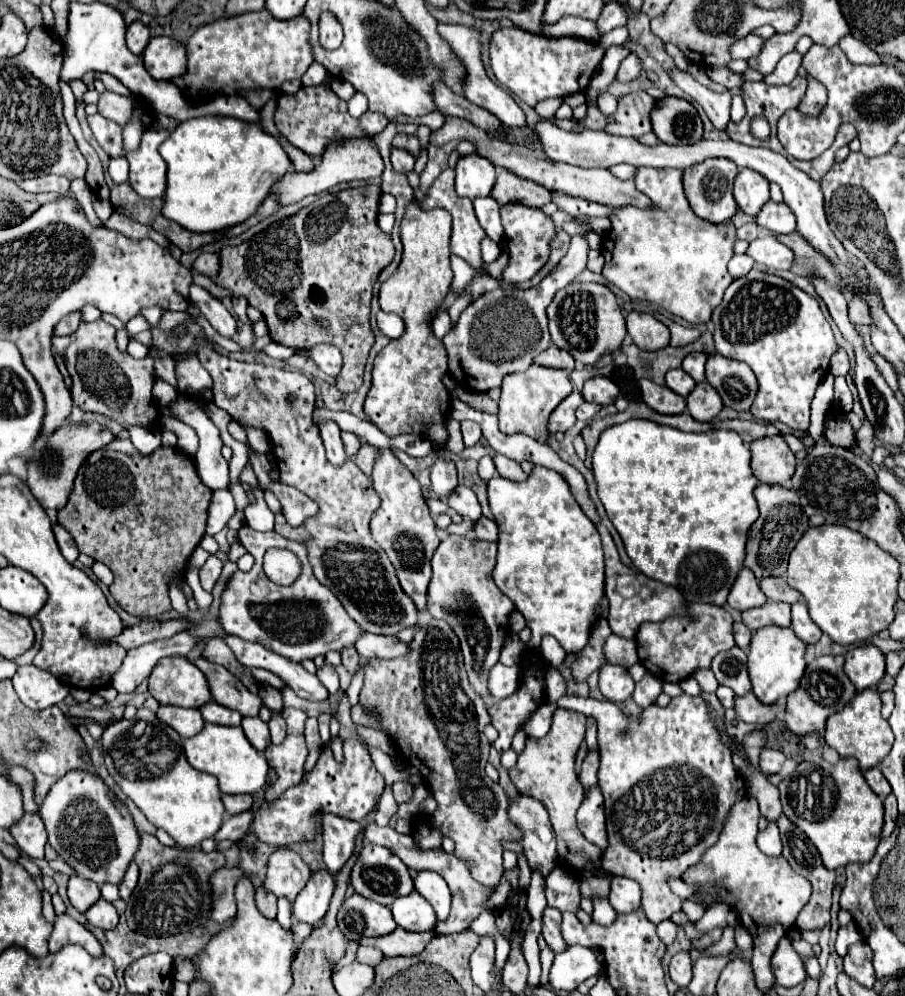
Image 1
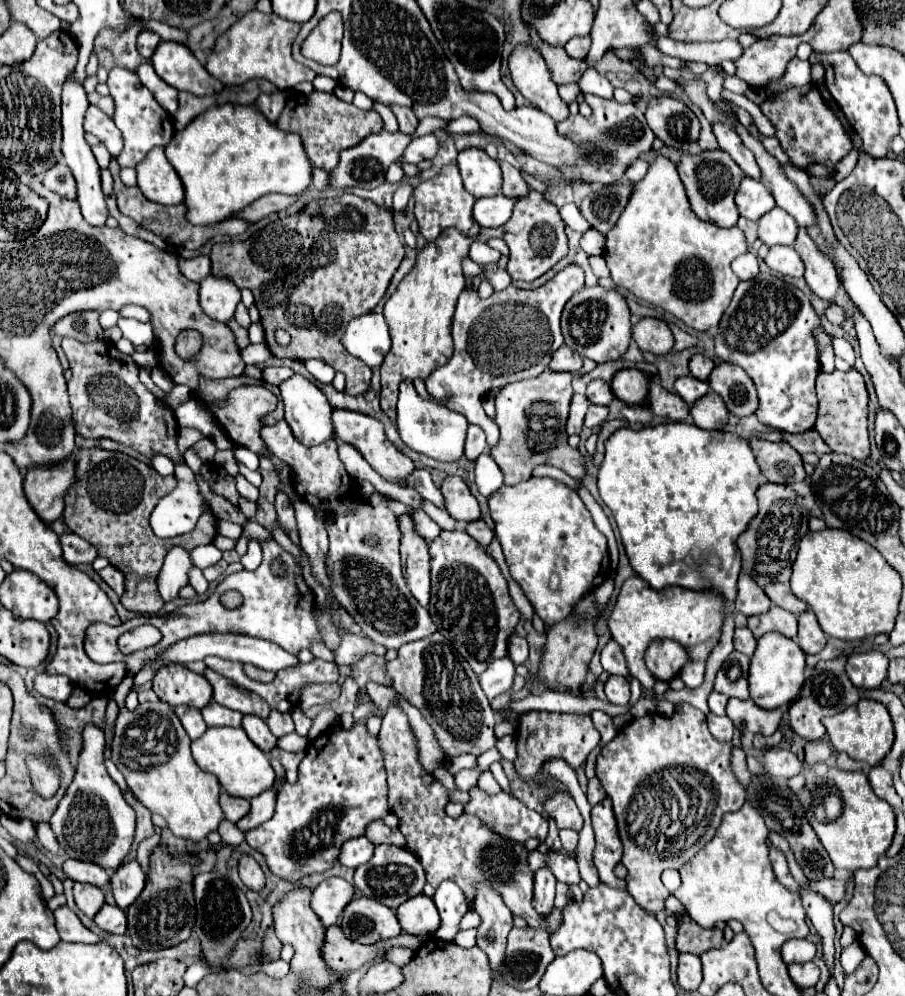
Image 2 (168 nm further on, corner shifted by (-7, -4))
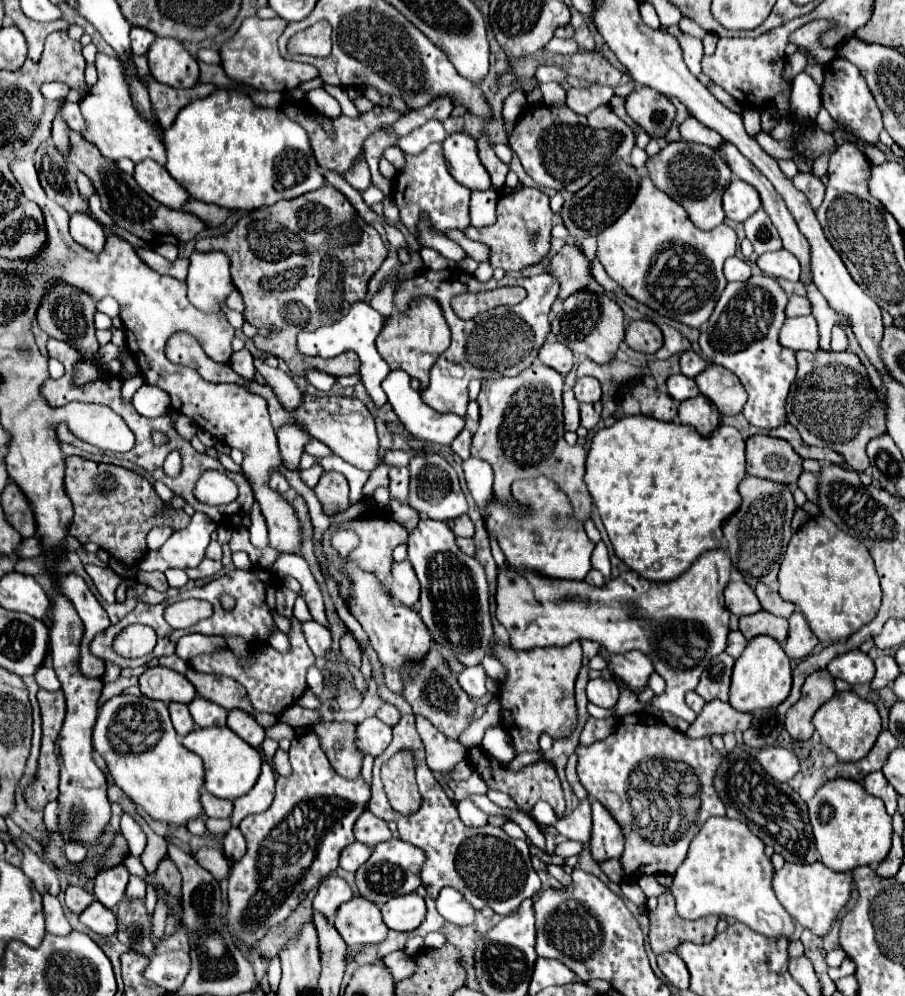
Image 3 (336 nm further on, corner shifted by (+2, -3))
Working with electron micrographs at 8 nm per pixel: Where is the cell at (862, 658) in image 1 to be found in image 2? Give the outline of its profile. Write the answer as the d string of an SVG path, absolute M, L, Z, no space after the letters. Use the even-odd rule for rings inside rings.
M880 650L860 652L848 656L846 674L856 688L878 688L888 674L888 658Z

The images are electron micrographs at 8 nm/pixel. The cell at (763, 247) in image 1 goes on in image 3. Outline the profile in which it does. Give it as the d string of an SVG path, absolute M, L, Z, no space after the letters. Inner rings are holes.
M779 249L775 253L763 253L757 259L757 267L769 277L775 277L775 279L783 277L789 281L799 281L799 273L801 273L799 261L787 249Z

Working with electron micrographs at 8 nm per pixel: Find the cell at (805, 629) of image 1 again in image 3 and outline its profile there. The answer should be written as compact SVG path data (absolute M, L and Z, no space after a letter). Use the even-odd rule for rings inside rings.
M795 611L789 617L789 637L785 641L785 653L789 659L805 659L813 653L817 645L817 637L813 635L809 623L805 621L801 611Z

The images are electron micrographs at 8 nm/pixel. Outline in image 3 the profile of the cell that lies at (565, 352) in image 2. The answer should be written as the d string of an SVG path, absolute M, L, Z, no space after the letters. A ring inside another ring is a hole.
M557 341L557 343L545 343L545 345L541 347L537 359L539 359L543 365L559 371L561 375L567 375L567 373L571 371L571 367L573 367L573 353L571 353L571 349L567 349L567 347L565 347L563 343L559 343L559 341Z

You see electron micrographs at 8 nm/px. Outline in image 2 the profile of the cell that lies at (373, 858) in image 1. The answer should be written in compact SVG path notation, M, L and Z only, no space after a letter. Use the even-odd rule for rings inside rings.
M380 844L374 850L374 856L356 868L354 874L354 886L368 898L378 900L382 904L386 904L388 908L398 908L402 902L406 902L412 896L418 896L422 892L426 884L424 878L424 870L418 862L418 858L406 850L406 848L398 848L398 846L388 846L388 844Z

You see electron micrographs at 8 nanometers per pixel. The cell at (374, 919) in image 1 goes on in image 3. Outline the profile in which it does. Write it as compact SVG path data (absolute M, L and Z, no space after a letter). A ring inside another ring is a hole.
M353 897L339 907L335 929L349 947L381 943L389 933L379 907L363 897Z

